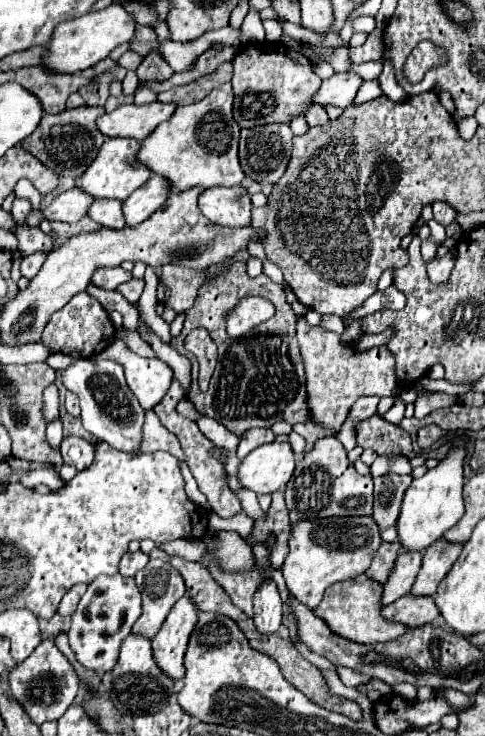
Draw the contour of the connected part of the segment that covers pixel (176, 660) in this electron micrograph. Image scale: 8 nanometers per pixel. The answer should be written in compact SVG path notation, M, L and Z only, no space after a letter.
M183 596L173 606L161 630L153 638L153 658L157 666L173 680L185 676L183 654L187 648L189 634L195 628L195 622L197 622L197 608L193 606L189 596Z

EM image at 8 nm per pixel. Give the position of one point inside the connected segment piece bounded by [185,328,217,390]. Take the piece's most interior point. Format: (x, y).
(198, 342)

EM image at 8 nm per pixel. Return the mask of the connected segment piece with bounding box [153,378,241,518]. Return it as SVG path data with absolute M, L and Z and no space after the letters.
M173 378L167 394L165 394L165 396L161 398L161 402L153 408L153 412L159 416L161 424L179 438L181 448L183 448L183 452L185 452L185 456L187 456L187 464L189 464L189 468L191 468L191 474L193 474L193 476L199 476L199 478L197 478L199 490L207 496L211 510L213 510L215 514L219 514L221 518L231 518L231 516L235 516L235 514L241 510L241 502L237 500L237 496L235 496L235 494L229 490L229 486L227 486L223 464L221 464L219 460L215 460L215 458L209 456L209 450L213 448L213 442L207 440L207 436L197 428L197 424L195 424L193 420L177 414L175 406L177 406L179 398L183 398L183 396L185 396L185 388L179 384L177 378Z

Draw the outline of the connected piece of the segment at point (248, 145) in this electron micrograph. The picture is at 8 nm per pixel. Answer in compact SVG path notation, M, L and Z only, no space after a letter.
M265 124L265 126L255 126L255 128L243 128L241 130L241 140L239 140L239 162L247 178L253 178L259 184L275 184L287 170L287 162L291 160L291 138L293 132L289 124Z

